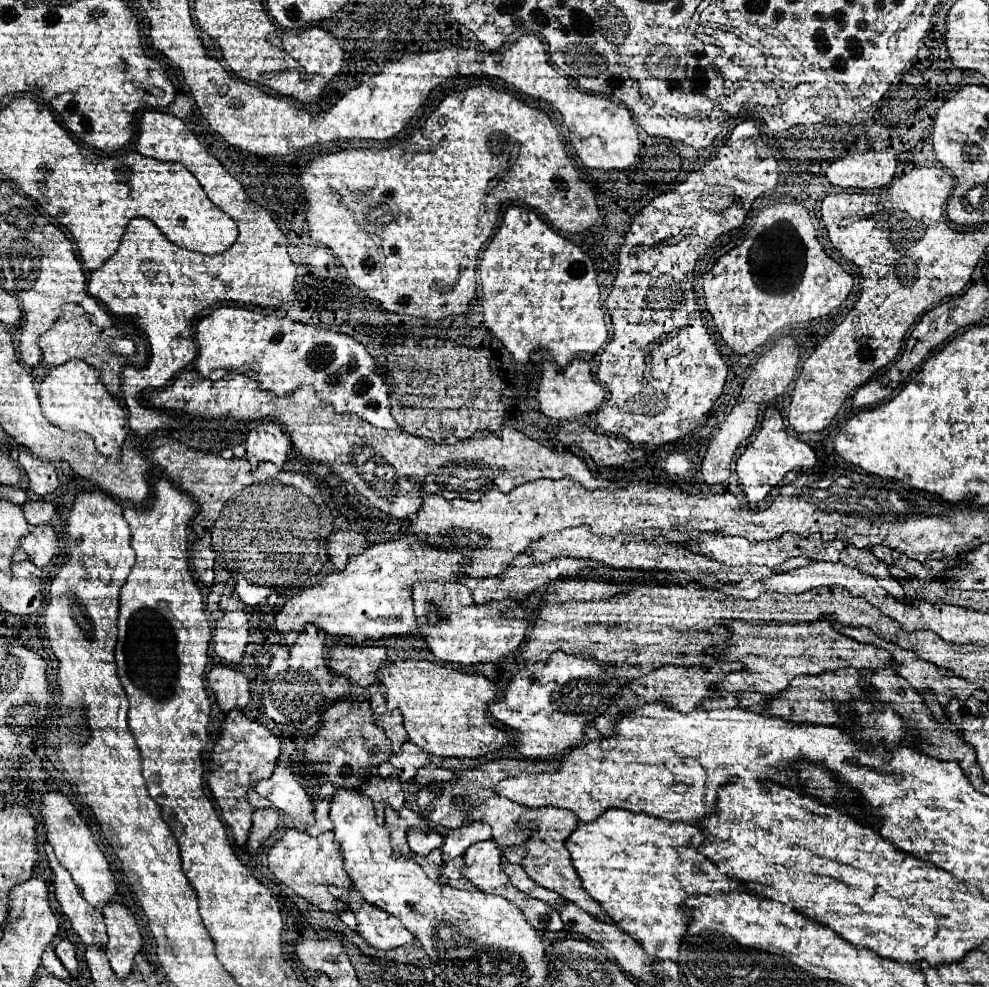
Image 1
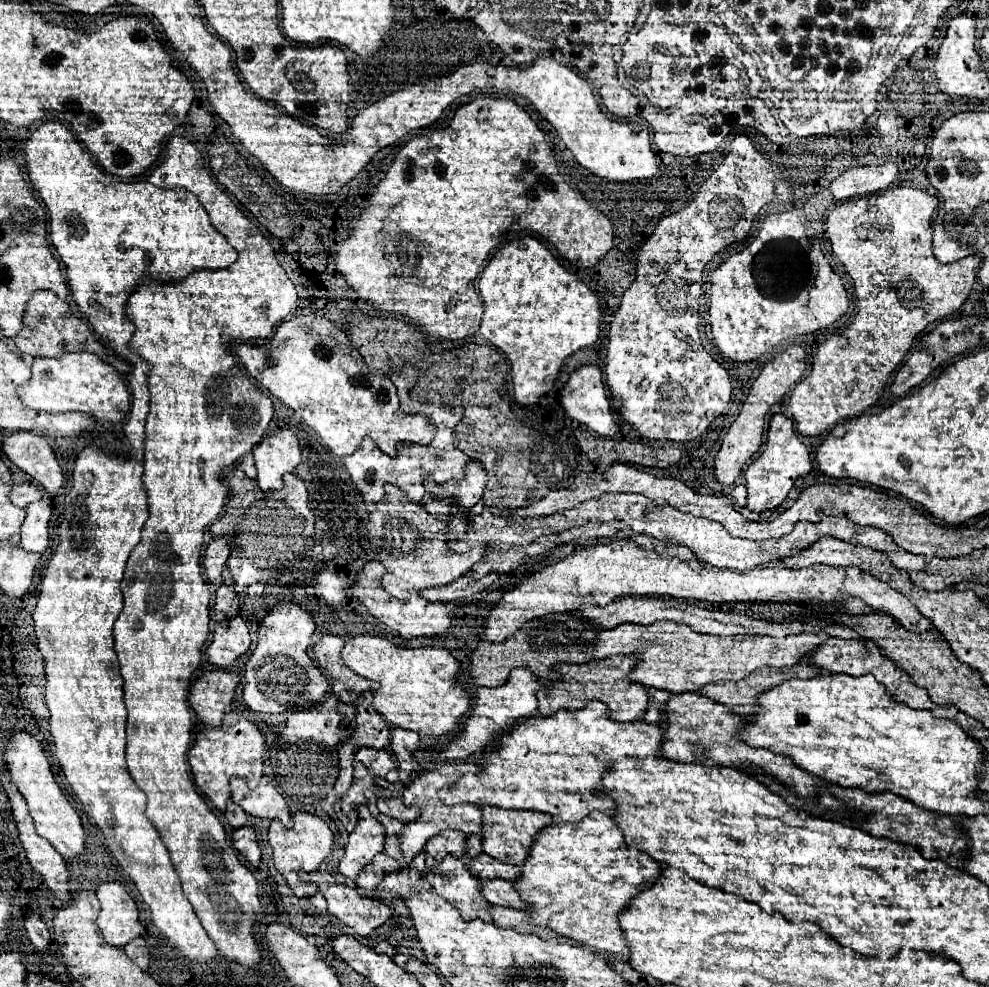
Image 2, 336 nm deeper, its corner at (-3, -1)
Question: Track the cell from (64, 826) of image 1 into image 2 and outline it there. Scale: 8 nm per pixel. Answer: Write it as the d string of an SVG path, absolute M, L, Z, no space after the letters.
M20 732L10 740L4 756L6 756L6 762L8 762L12 782L18 786L20 794L28 802L30 816L34 818L36 832L56 848L56 852L64 858L66 864L74 864L74 858L78 858L84 852L86 834L84 834L78 812L72 808L72 804L62 794L60 786L54 780L50 762L44 756L44 750L42 750L40 742L34 736L30 736L26 732Z

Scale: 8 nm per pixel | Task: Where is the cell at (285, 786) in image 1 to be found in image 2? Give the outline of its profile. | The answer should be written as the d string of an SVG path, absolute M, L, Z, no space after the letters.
M232 778L230 794L232 802L240 804L250 816L258 816L264 820L280 820L284 826L292 826L294 812L290 810L286 796L272 782L248 788L244 778Z

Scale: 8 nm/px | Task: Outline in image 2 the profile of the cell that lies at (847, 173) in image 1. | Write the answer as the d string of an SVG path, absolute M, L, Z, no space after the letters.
M884 162L878 166L854 166L832 180L830 192L836 200L868 196L888 188L896 180L896 174L898 166L894 162Z

